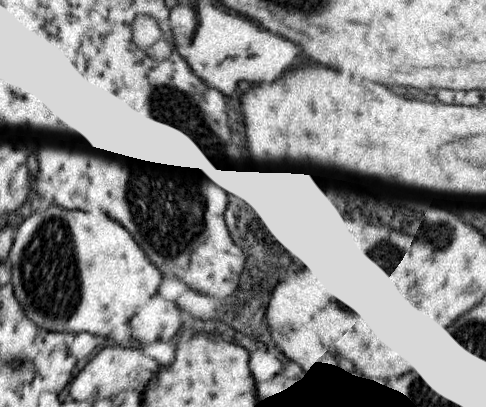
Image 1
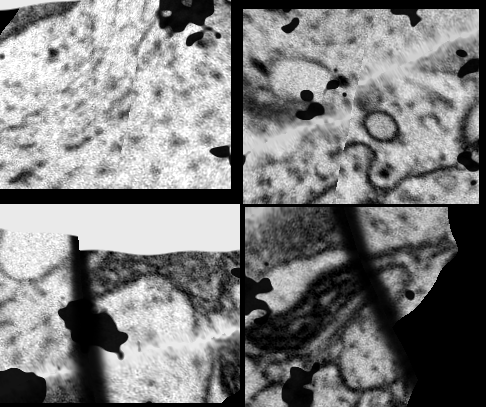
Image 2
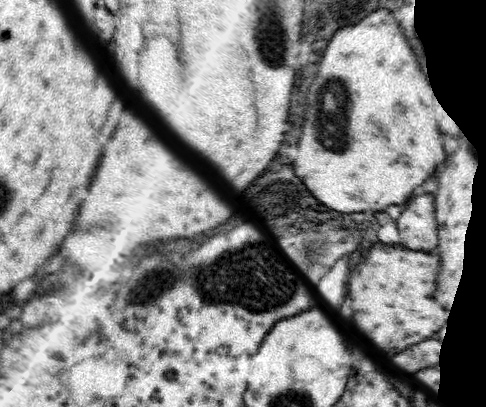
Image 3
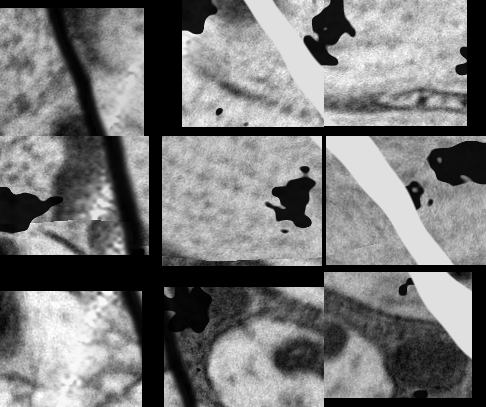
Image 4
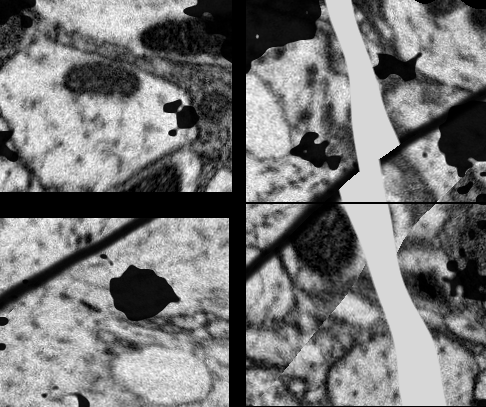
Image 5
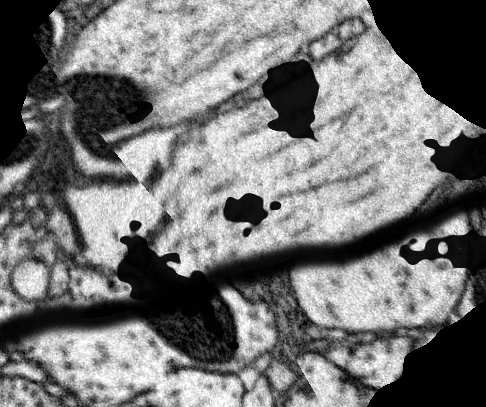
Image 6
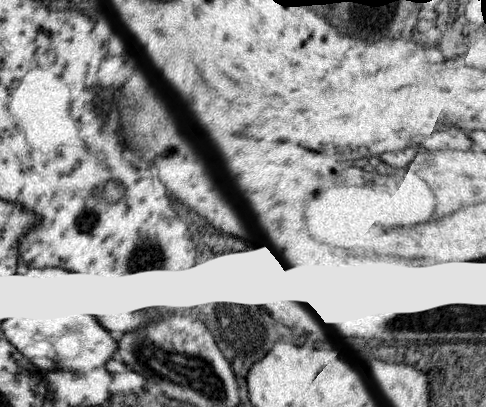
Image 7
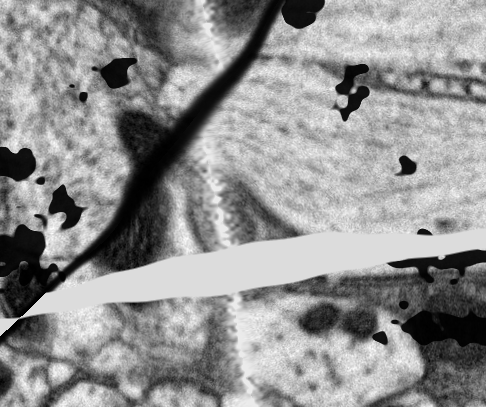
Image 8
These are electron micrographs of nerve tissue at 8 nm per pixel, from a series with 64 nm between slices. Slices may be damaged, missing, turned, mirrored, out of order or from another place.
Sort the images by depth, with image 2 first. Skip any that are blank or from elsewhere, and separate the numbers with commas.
2, 7, 5, 3, 4, 8, 1, 6

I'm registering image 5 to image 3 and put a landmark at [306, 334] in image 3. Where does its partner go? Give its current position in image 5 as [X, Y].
[279, 285]

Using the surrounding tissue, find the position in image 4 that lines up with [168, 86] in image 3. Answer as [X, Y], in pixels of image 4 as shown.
[339, 187]

